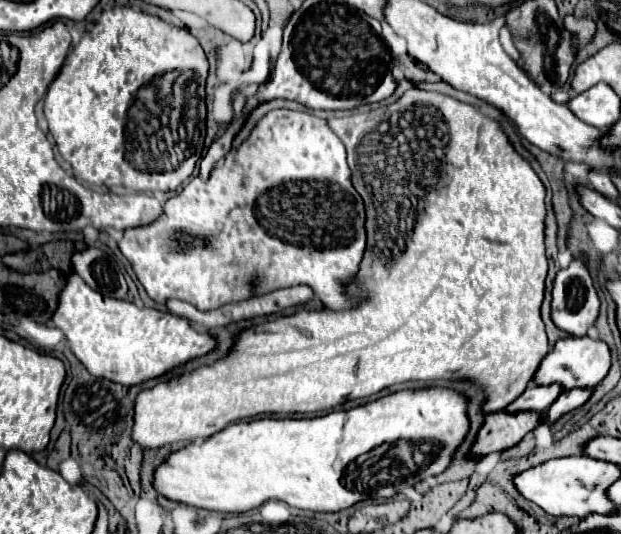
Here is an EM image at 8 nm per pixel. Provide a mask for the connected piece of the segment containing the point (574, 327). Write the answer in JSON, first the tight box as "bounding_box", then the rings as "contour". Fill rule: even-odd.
{"bounding_box":[550,260,600,336],"contour":[[[572,260],[566,270],[560,270],[556,274],[556,280],[554,280],[552,312],[550,312],[552,322],[570,336],[586,336],[588,328],[592,328],[598,318],[598,308],[600,308],[600,300],[596,296],[594,286],[592,286],[592,278],[586,270],[586,262]]]}

